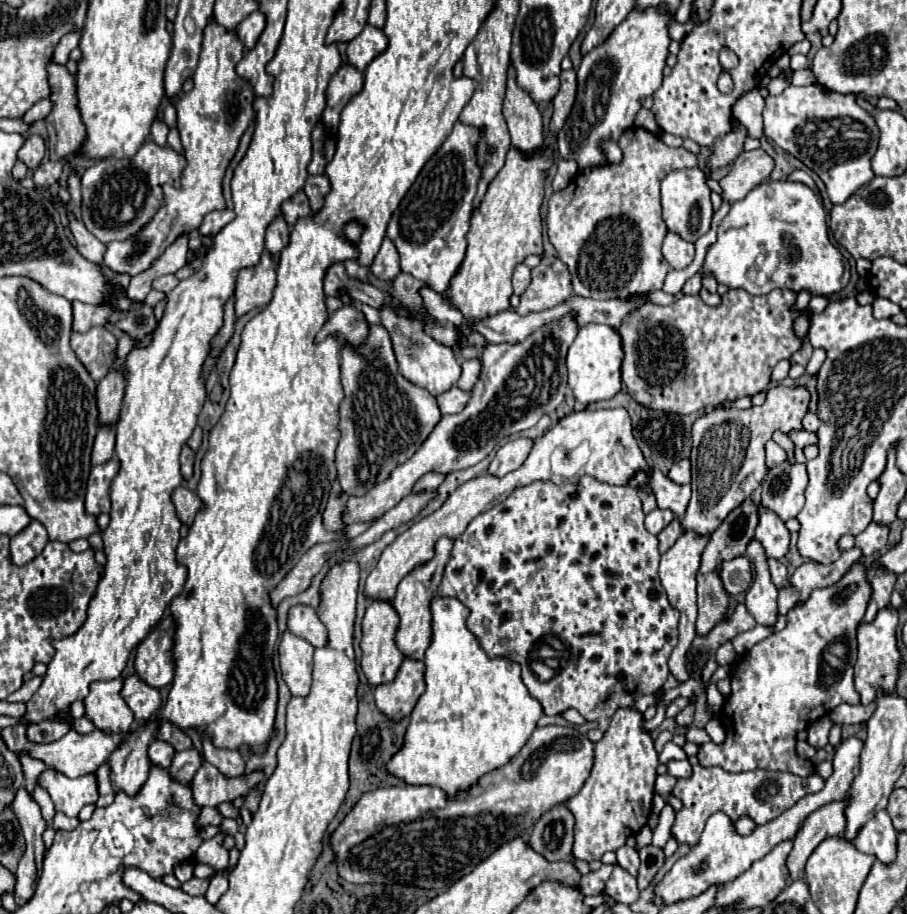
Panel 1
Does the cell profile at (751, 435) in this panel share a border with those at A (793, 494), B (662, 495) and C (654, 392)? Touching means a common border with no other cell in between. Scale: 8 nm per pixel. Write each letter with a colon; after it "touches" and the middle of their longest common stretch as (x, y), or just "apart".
A: touches (764, 477)
B: touches (689, 500)
C: touches (712, 407)

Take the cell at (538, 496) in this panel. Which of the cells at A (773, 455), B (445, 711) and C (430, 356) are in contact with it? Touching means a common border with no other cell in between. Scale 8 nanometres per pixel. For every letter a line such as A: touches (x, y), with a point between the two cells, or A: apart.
A: apart
B: touches (495, 656)
C: apart

